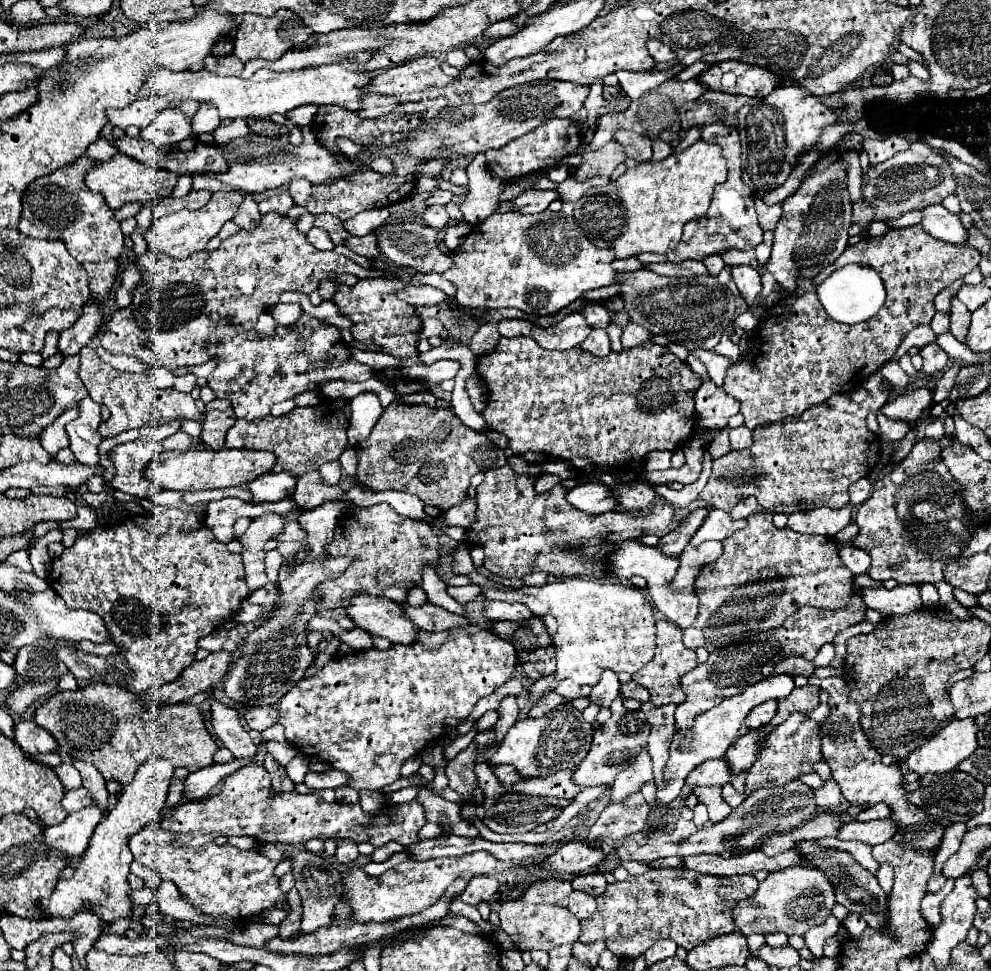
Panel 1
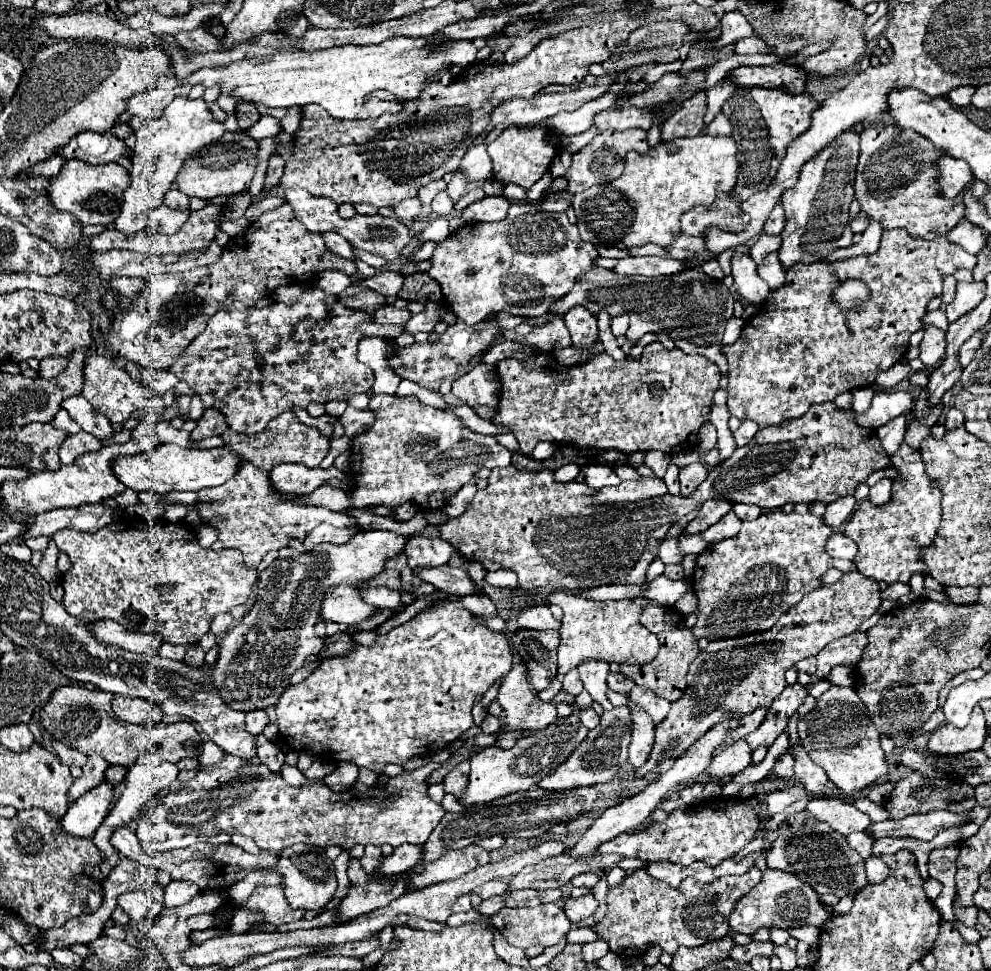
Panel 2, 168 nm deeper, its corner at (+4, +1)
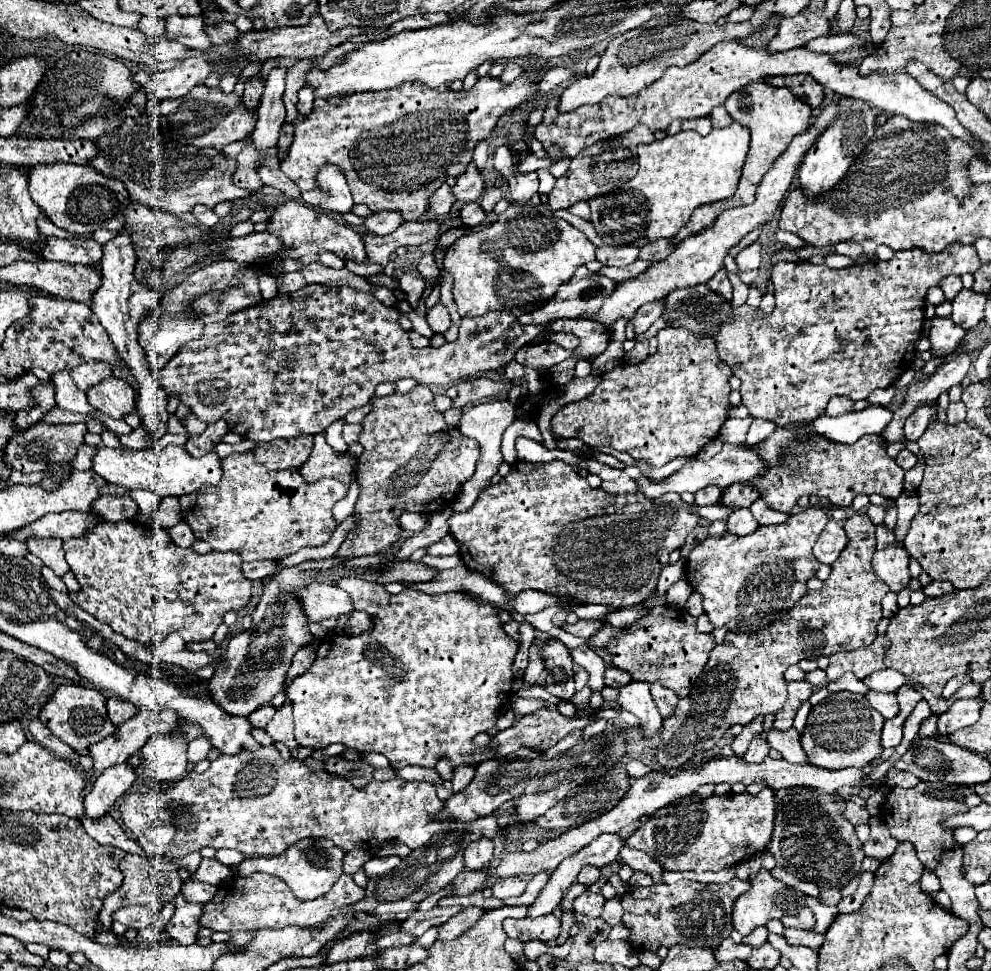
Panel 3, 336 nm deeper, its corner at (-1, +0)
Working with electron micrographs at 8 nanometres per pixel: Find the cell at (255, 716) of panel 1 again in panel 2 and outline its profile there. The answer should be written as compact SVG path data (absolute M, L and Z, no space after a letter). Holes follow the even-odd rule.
M248 711L246 713L246 731L252 735L260 735L262 729L268 725L268 715L256 711Z

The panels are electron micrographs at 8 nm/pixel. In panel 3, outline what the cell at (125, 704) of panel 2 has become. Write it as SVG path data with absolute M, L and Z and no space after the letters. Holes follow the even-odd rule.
M111 698L107 702L107 714L109 714L109 720L119 726L123 722L127 722L129 718L135 716L135 708L129 704L129 702L123 702L119 698Z

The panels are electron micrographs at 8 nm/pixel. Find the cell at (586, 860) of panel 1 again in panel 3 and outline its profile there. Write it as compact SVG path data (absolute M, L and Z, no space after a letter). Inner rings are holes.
M763 788L757 796L723 794L703 798L689 794L671 802L663 810L657 810L643 826L639 826L625 844L647 852L665 870L693 870L693 872L719 872L733 868L743 860L755 858L767 848L775 820L775 794L771 788Z

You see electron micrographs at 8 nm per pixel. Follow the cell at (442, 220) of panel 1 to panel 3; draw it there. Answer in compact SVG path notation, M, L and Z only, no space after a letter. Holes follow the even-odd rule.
M471 162L467 166L467 172L461 178L457 178L457 186L453 188L453 194L457 196L455 208L461 208L467 202L477 202L481 198L483 190L485 190L485 180L483 180L481 172L477 170L477 166Z

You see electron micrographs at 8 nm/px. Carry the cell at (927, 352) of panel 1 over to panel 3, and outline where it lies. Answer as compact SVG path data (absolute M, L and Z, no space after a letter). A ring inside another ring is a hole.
M933 318L933 326L929 330L933 354L949 356L965 338L965 334L967 332L961 326L957 326L951 318Z

